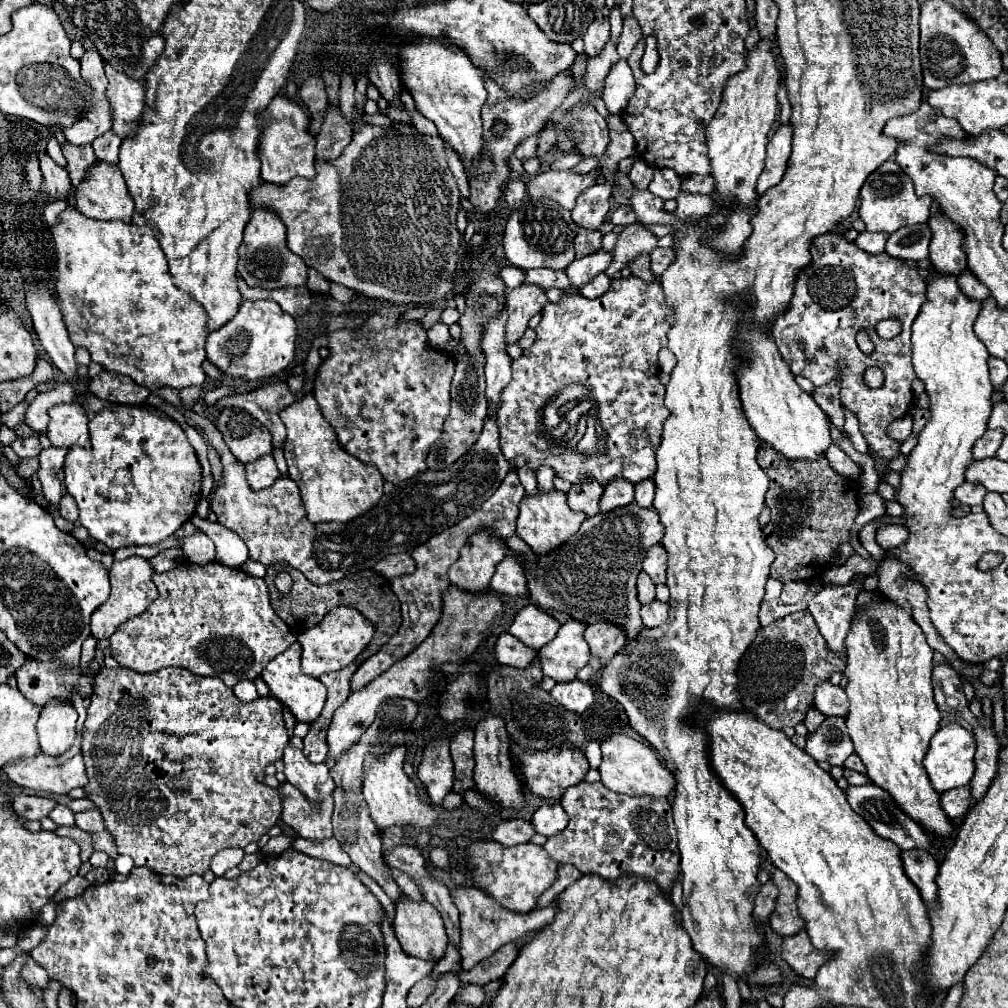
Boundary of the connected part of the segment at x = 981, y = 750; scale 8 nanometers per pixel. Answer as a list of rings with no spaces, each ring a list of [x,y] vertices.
[[[981,718],[981,724],[985,728],[975,728],[975,740],[977,740],[977,754],[975,754],[975,776],[969,784],[971,788],[971,800],[973,804],[979,802],[987,788],[991,788],[993,776],[997,774],[997,754],[999,754],[999,742],[995,738],[995,732],[991,728],[991,722],[987,718]]]

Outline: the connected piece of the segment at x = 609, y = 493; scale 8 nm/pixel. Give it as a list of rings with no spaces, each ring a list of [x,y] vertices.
[[[613,480],[611,484],[605,486],[599,508],[601,508],[601,512],[611,512],[611,510],[623,508],[631,502],[633,502],[633,484],[627,480]]]

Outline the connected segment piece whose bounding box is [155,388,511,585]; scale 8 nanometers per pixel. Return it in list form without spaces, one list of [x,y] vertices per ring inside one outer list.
[[[159,388],[159,390],[155,390],[155,394],[159,398],[163,398],[165,402],[173,404],[185,418],[193,420],[195,426],[201,430],[203,438],[219,452],[219,458],[221,458],[221,464],[223,464],[223,474],[221,474],[221,480],[215,484],[215,492],[213,492],[213,496],[209,500],[211,510],[217,514],[217,520],[223,526],[233,530],[247,544],[249,558],[255,560],[255,562],[261,562],[263,566],[283,562],[287,566],[297,568],[311,583],[317,585],[341,580],[349,572],[359,572],[359,570],[373,568],[381,558],[385,558],[389,554],[413,552],[419,544],[427,542],[437,532],[443,532],[443,530],[455,526],[459,520],[463,520],[471,512],[479,510],[481,504],[485,500],[489,500],[489,496],[495,492],[495,488],[499,488],[503,476],[507,476],[507,472],[511,468],[509,462],[505,460],[505,456],[501,454],[499,430],[497,430],[497,424],[495,424],[495,416],[491,416],[491,412],[489,412],[489,416],[485,418],[485,428],[483,428],[479,440],[475,442],[475,446],[465,456],[461,456],[455,464],[451,464],[449,468],[445,468],[441,472],[427,470],[427,472],[407,480],[405,484],[395,486],[395,490],[391,494],[385,494],[371,512],[367,512],[365,516],[355,518],[355,520],[351,520],[347,524],[335,524],[335,522],[331,522],[331,524],[311,524],[307,520],[307,516],[305,516],[303,506],[301,506],[299,488],[291,478],[277,478],[273,486],[269,486],[267,490],[261,490],[261,492],[251,490],[247,480],[245,480],[245,466],[239,460],[235,460],[235,456],[231,454],[231,450],[227,448],[227,444],[223,440],[223,434],[215,428],[215,424],[209,422],[207,418],[199,416],[195,410],[185,408],[181,398],[179,398],[179,390]]]

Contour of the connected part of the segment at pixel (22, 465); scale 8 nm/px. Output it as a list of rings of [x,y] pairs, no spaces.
[[[27,458],[27,460],[19,460],[17,472],[23,480],[29,480],[37,472],[37,468],[39,468],[39,460],[37,458]]]

